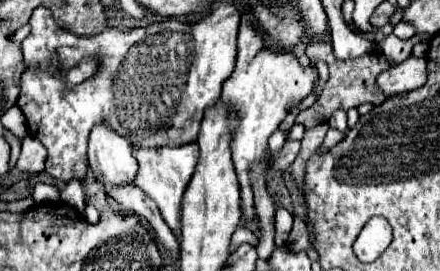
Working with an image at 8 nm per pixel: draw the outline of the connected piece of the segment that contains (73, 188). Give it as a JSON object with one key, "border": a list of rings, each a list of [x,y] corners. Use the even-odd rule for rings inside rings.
{"border":[[[77,179],[69,181],[65,185],[65,189],[61,191],[61,199],[63,199],[63,203],[67,203],[67,205],[75,207],[79,213],[83,213],[85,205],[87,205],[87,193],[85,193],[83,183],[77,181]]]}

